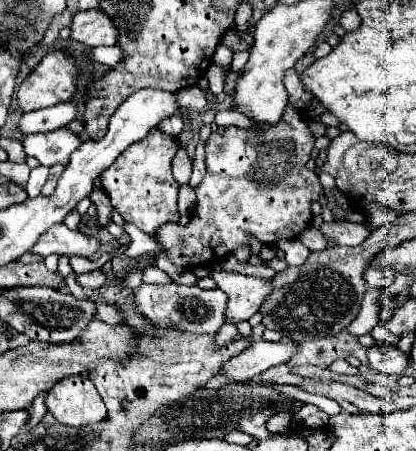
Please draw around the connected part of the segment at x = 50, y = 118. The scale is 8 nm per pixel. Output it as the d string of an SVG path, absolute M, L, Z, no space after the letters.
M63 102L63 104L49 106L49 108L25 112L21 116L21 122L17 124L17 130L21 132L21 136L53 132L53 130L69 124L75 116L77 116L77 106L73 102Z

